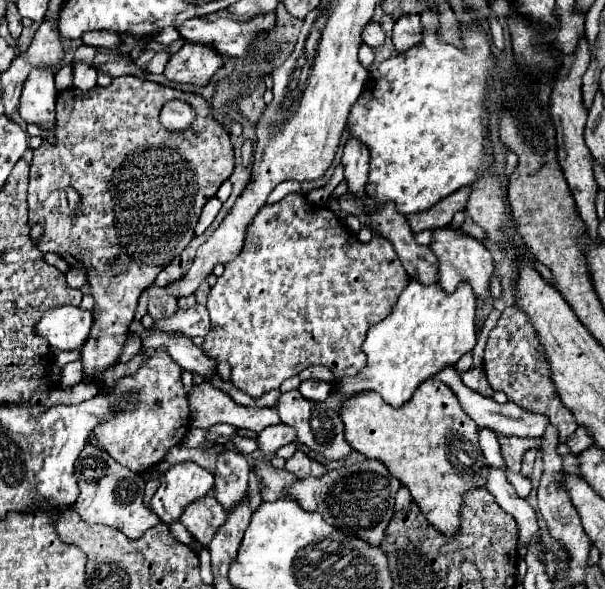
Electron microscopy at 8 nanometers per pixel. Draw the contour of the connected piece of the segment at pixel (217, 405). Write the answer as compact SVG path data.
M202 381L200 385L192 385L192 389L188 391L188 403L190 403L190 423L192 427L200 427L200 429L208 429L216 423L228 423L234 427L242 427L242 429L250 429L260 433L264 427L270 425L278 425L280 417L278 411L272 407L244 407L238 405L230 395L226 395L224 391L212 387L208 381Z

